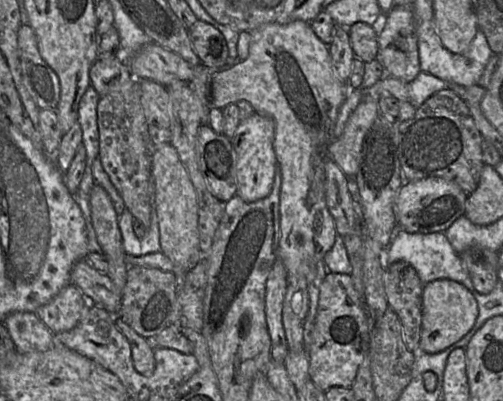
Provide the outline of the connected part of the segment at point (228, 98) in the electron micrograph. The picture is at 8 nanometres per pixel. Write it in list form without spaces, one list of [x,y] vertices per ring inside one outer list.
[[[296,20],[279,24],[274,21],[251,33],[249,56],[215,72],[210,87],[210,106],[222,109],[229,104],[246,101],[256,112],[267,115],[275,123],[273,147],[281,172],[280,239],[277,253],[278,260],[283,263],[289,275],[303,264],[323,259],[338,236],[335,221],[326,204],[325,172],[329,148],[335,140],[334,129],[339,108],[350,88],[335,74],[328,45],[318,38],[310,22]]]

